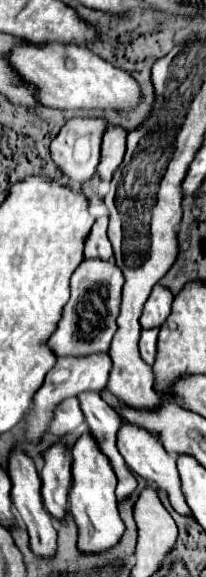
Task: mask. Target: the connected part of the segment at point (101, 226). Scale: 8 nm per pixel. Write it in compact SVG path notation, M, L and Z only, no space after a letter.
M99 218L95 222L95 232L91 232L91 240L87 242L87 254L85 258L101 258L101 260L111 260L113 248L107 238L107 224L109 218Z

